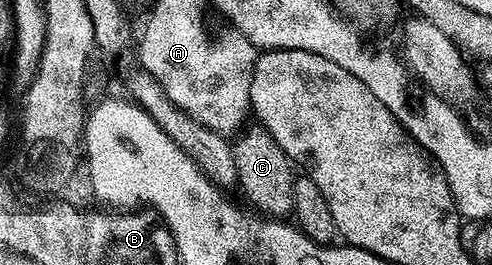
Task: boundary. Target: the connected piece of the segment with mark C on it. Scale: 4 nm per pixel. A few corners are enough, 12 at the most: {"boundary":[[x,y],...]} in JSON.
{"boundary":[[257,123],[233,142],[237,188],[259,214],[294,212],[295,166]]}

